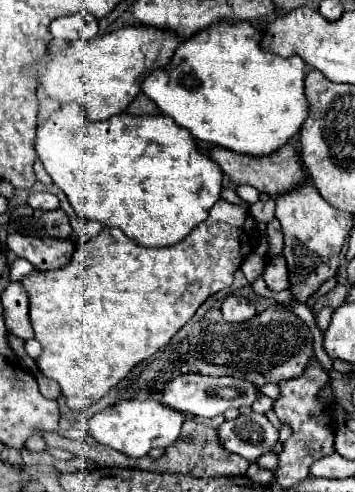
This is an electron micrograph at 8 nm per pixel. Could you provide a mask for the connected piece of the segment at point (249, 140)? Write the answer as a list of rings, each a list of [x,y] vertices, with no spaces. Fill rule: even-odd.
[[[246,21],[212,23],[190,39],[182,41],[174,51],[170,63],[162,71],[152,71],[142,81],[142,93],[152,99],[162,113],[172,117],[180,127],[188,129],[196,139],[220,145],[238,153],[268,155],[294,137],[306,115],[308,103],[304,97],[306,63],[300,55],[280,57],[262,47],[262,31]]]

